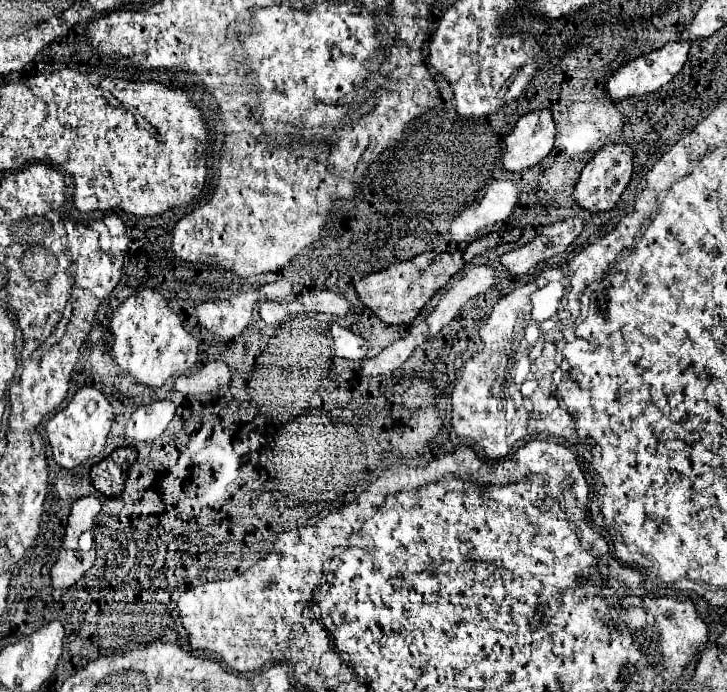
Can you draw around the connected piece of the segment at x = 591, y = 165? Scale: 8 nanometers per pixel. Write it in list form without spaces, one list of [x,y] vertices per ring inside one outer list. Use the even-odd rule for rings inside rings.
[[[605,144],[595,152],[595,156],[587,162],[587,166],[581,172],[581,178],[577,182],[577,188],[573,192],[573,198],[579,206],[591,210],[591,212],[601,212],[601,210],[611,210],[619,196],[623,194],[625,186],[631,180],[633,172],[633,158],[635,158],[635,148],[629,144]]]

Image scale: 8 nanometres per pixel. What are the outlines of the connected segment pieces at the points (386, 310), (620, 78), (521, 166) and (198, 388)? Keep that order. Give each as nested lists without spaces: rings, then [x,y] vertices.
[[[511,228],[505,232],[493,232],[487,234],[475,242],[471,242],[465,250],[457,250],[451,254],[439,254],[439,252],[425,252],[415,256],[413,260],[407,262],[399,262],[399,264],[391,264],[385,270],[373,272],[369,276],[365,276],[363,280],[359,280],[355,284],[355,290],[361,298],[361,302],[383,322],[387,324],[405,324],[409,320],[413,320],[417,316],[417,312],[421,312],[421,308],[433,298],[435,292],[439,292],[441,288],[445,288],[451,278],[467,264],[471,262],[475,256],[483,254],[489,248],[495,248],[503,242],[515,242],[521,236],[521,228]]]
[[[679,40],[679,42],[671,42],[667,46],[663,46],[661,50],[655,50],[651,54],[645,54],[633,62],[629,62],[627,66],[623,66],[621,70],[617,70],[605,84],[607,88],[607,94],[617,100],[617,98],[625,98],[625,96],[639,96],[639,94],[645,94],[645,92],[653,92],[653,90],[659,90],[661,86],[665,86],[669,80],[673,80],[673,76],[677,76],[687,60],[687,54],[689,54],[689,48],[691,48],[691,42],[685,42],[685,40]]]
[[[549,108],[521,116],[513,132],[505,138],[503,168],[509,172],[521,172],[535,166],[551,152],[553,136],[555,124]]]
[[[209,362],[191,376],[181,376],[175,380],[175,388],[185,394],[207,394],[219,390],[229,382],[229,368],[223,362]]]

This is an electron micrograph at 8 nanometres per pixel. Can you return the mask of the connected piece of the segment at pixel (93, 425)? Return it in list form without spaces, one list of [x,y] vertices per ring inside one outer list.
[[[81,388],[75,392],[71,402],[59,410],[51,420],[47,420],[45,430],[53,450],[53,458],[61,468],[75,468],[91,456],[97,456],[105,446],[109,428],[113,420],[113,408],[107,398],[95,388]]]

